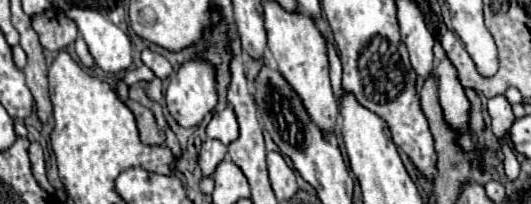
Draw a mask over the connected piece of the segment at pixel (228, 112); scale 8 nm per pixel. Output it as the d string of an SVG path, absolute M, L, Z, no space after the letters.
M226 107L220 113L214 113L214 117L210 119L208 127L206 127L208 137L222 141L224 145L230 145L232 141L238 139L238 121L236 115L232 111L232 107Z

